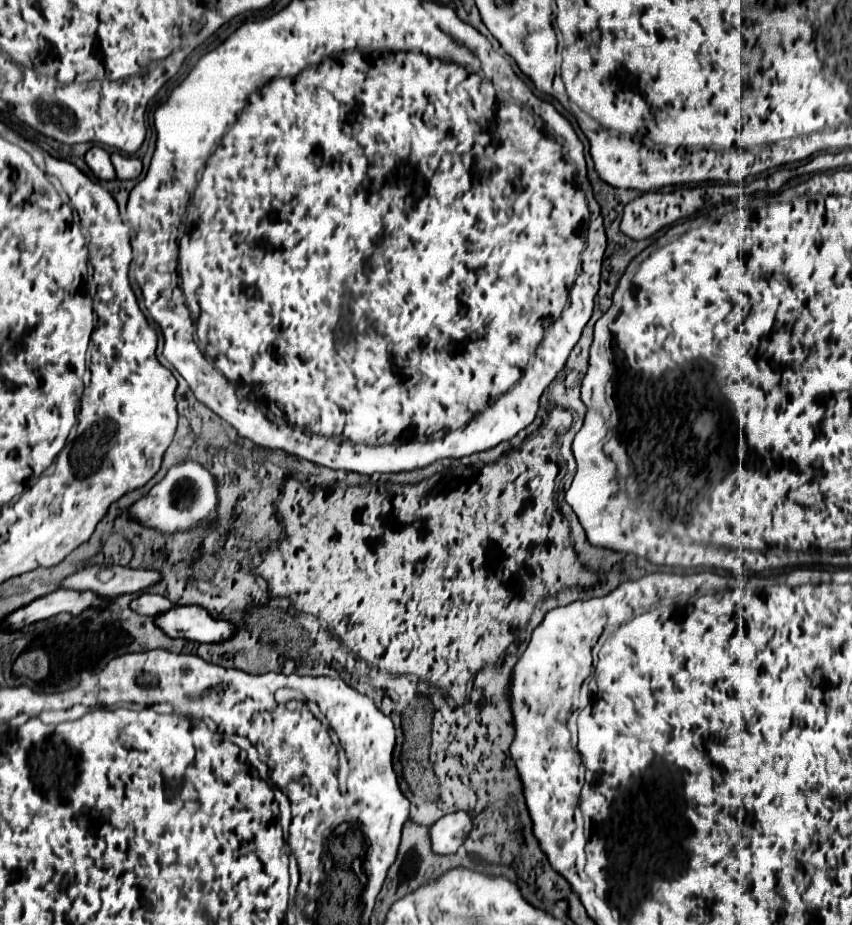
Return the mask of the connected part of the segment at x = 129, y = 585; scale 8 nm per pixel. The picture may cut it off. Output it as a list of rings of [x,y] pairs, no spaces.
[[[88,565],[82,571],[64,579],[62,587],[78,589],[78,591],[96,591],[102,597],[116,597],[124,593],[138,593],[162,579],[158,571],[142,571],[130,567],[102,567],[102,565]]]

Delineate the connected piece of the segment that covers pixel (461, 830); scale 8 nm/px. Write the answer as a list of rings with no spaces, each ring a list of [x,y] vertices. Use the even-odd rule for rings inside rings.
[[[456,811],[444,815],[430,827],[432,851],[440,855],[456,853],[464,845],[470,829],[472,829],[472,819],[468,813]]]

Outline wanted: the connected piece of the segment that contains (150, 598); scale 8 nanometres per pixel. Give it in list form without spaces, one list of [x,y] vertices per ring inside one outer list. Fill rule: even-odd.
[[[142,593],[138,599],[132,601],[132,611],[140,613],[140,615],[160,615],[168,609],[174,607],[174,603],[162,595],[154,595],[154,593]]]

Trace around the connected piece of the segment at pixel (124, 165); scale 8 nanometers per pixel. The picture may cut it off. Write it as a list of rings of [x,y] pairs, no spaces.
[[[112,153],[112,165],[118,179],[136,179],[142,173],[142,161],[138,157],[124,157],[120,153]]]

